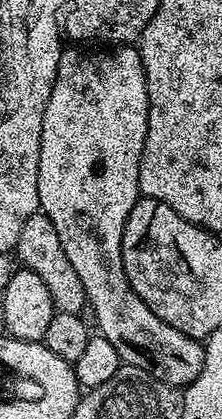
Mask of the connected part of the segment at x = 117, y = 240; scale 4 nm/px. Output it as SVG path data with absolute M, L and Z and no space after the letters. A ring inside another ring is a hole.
M118 44L115 50L98 50L95 54L63 49L52 96L44 112L38 205L41 213L46 214L52 224L56 224L56 232L60 232L60 244L64 244L64 252L68 252L68 260L72 260L72 268L76 268L76 276L80 276L84 284L87 303L96 310L96 326L101 337L107 338L117 348L125 365L143 370L155 383L185 388L200 376L206 362L203 343L164 324L164 320L160 320L160 316L156 316L152 308L148 308L148 304L136 296L122 263L124 224L140 197L138 177L150 107L142 51L137 45L130 45L134 44Z

